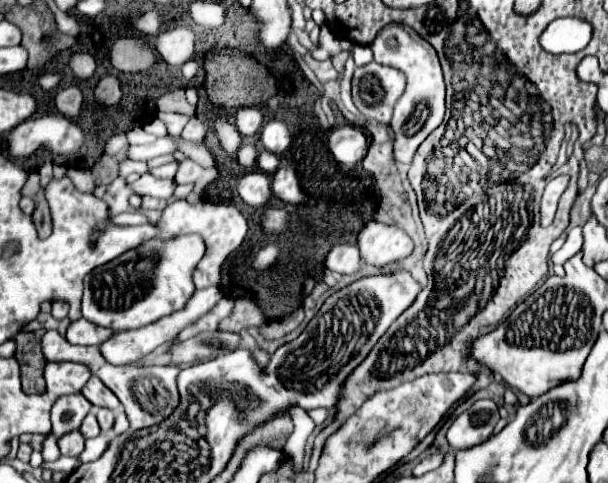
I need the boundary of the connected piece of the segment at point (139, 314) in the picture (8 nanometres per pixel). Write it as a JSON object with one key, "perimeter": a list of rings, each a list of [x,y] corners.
{"perimeter":[[[189,234],[173,240],[149,240],[95,268],[85,278],[83,318],[119,332],[153,324],[159,318],[181,310],[195,291],[191,274],[203,252],[203,240],[197,234]]]}

